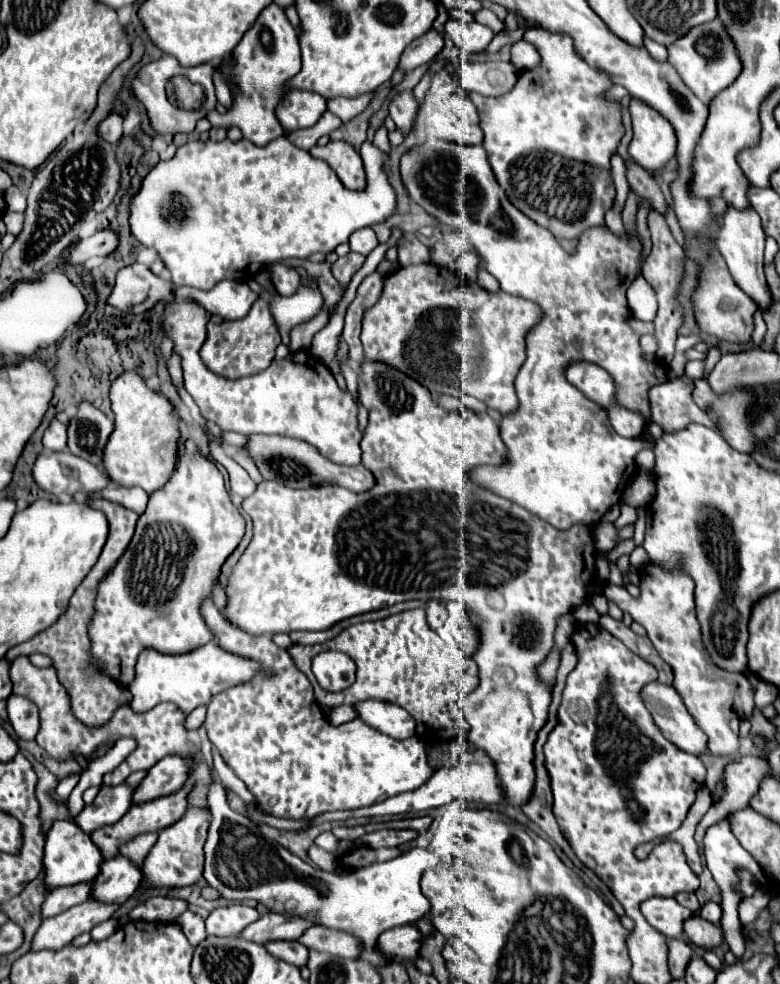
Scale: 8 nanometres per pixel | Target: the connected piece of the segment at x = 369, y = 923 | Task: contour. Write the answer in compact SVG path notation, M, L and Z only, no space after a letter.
M204 723L197 733L201 739L203 758L213 776L207 791L207 805L213 813L213 819L209 827L209 839L205 843L205 883L217 889L221 895L225 895L225 899L255 899L275 913L299 913L309 919L315 919L319 925L353 933L365 947L361 959L369 961L373 967L391 965L389 961L381 959L381 955L375 955L371 947L383 931L399 925L417 923L431 913L431 903L421 893L419 881L427 869L439 865L439 857L427 849L415 847L391 861L373 863L349 875L333 875L315 869L313 865L301 861L297 855L293 855L279 843L265 839L259 833L257 825L253 825L253 821L249 821L245 815L235 813L227 805L225 789L219 777L215 775L212 745Z

